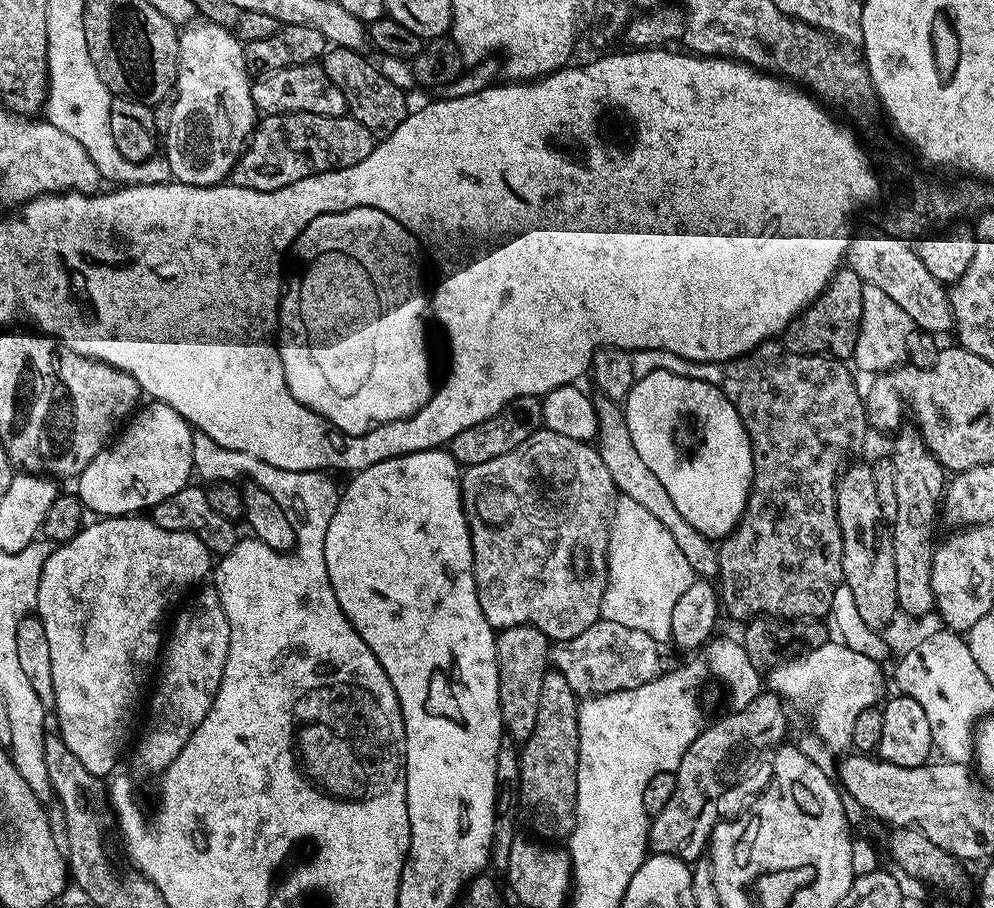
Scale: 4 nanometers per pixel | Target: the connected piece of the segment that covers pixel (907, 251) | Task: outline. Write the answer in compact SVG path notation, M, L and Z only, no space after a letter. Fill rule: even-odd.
M877 230L873 236L853 235L848 242L846 266L854 270L865 284L878 286L878 290L883 290L894 303L902 306L919 331L921 328L936 336L953 331L949 289L940 284L930 270L926 270L922 258L918 258L915 247L907 239L897 238L883 230Z

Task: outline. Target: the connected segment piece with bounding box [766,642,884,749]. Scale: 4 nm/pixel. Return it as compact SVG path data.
M829 642L809 648L803 656L794 656L771 669L766 676L767 687L781 701L789 705L792 703L798 711L812 716L812 724L816 727L817 734L830 747L847 749L852 743L854 721L858 714L881 703L884 672L880 668L881 661L867 657L866 654L855 653L841 642Z

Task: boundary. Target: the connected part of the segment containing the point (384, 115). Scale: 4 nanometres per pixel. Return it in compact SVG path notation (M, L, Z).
M329 47L322 57L324 72L342 90L342 98L346 98L348 112L366 130L370 130L373 136L383 138L389 136L408 117L410 105L406 97L405 89L394 86L390 78L386 78L380 72L375 63L372 64L364 57L363 51L355 52L349 48Z

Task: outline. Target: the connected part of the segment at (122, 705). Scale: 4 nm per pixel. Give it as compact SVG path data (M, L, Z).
M144 514L106 516L93 519L93 521L93 524L92 521L85 523L78 535L70 538L70 542L53 547L52 553L49 554L42 566L34 612L35 615L39 616L42 626L46 630L46 642L50 642L50 674L54 678L54 702L56 703L54 715L56 715L57 722L60 723L58 734L64 739L66 746L70 746L70 754L74 754L74 758L78 758L78 762L82 762L86 766L86 770L90 770L90 774L108 778L117 771L116 759L120 756L120 747L123 746L124 739L128 736L128 727L132 724L132 696L139 694L140 687L148 680L148 675L150 675L150 680L154 672L154 665L161 655L162 632L160 636L160 623L164 620L164 611L187 588L193 587L192 589L195 589L201 583L199 580L207 572L209 575L214 560L209 553L208 547L197 538L194 532L164 530Z

